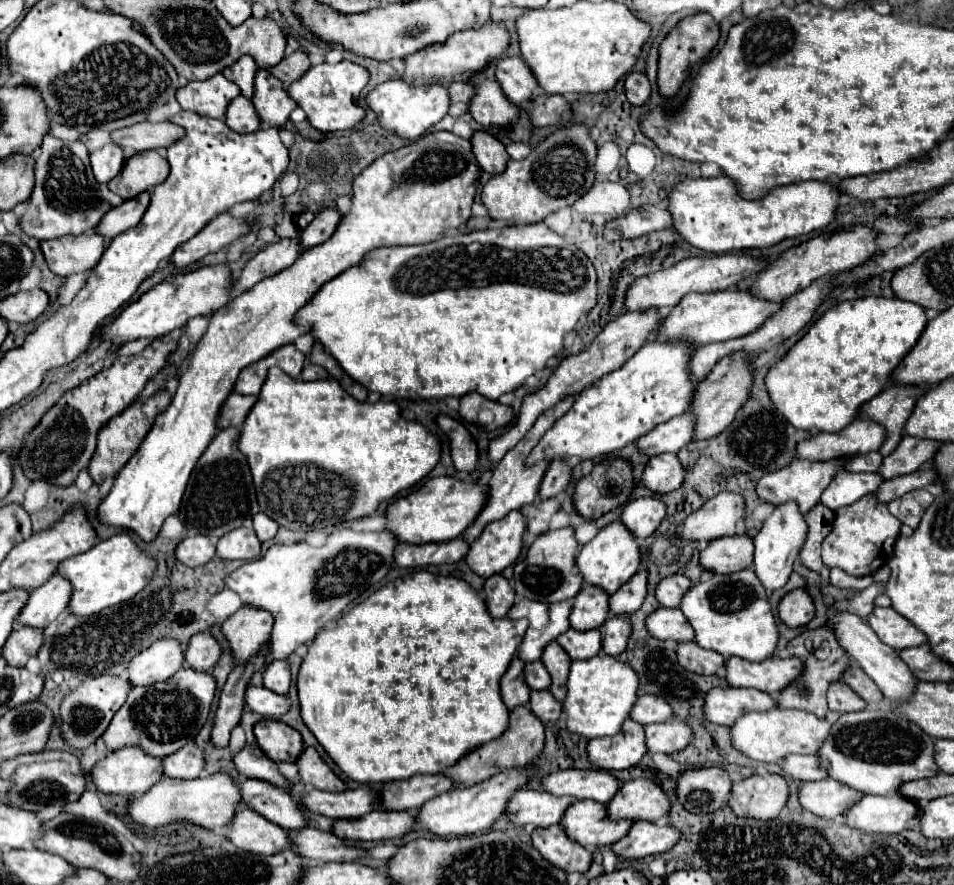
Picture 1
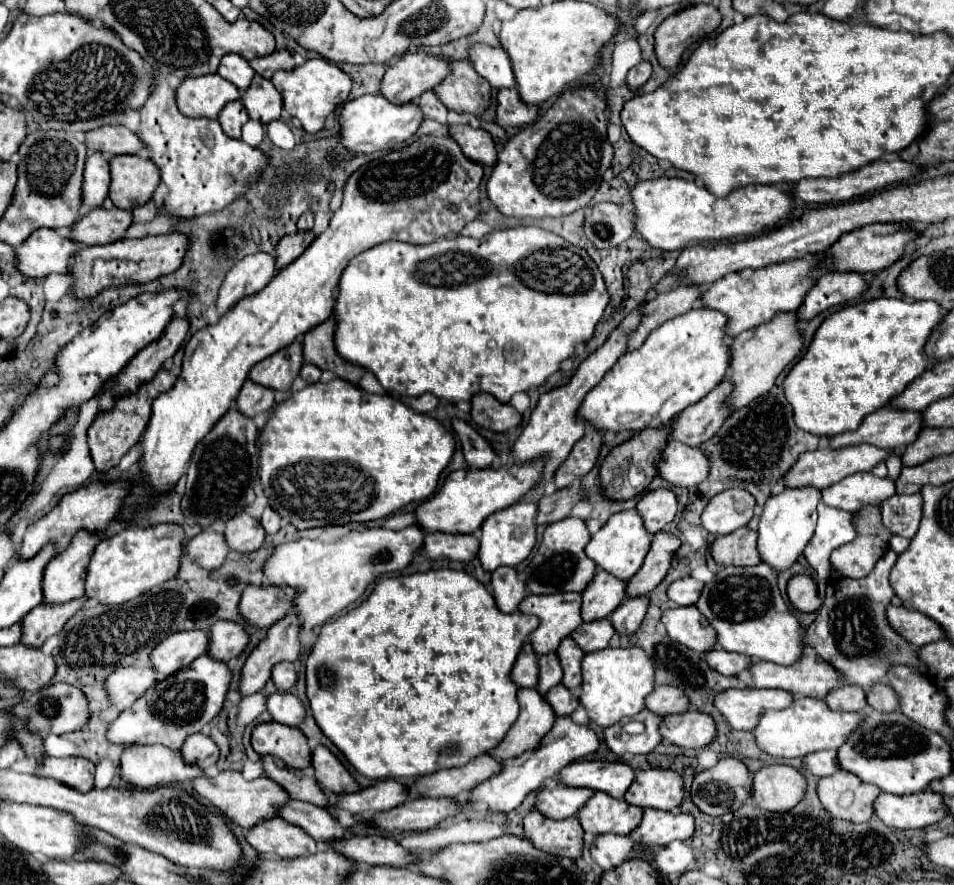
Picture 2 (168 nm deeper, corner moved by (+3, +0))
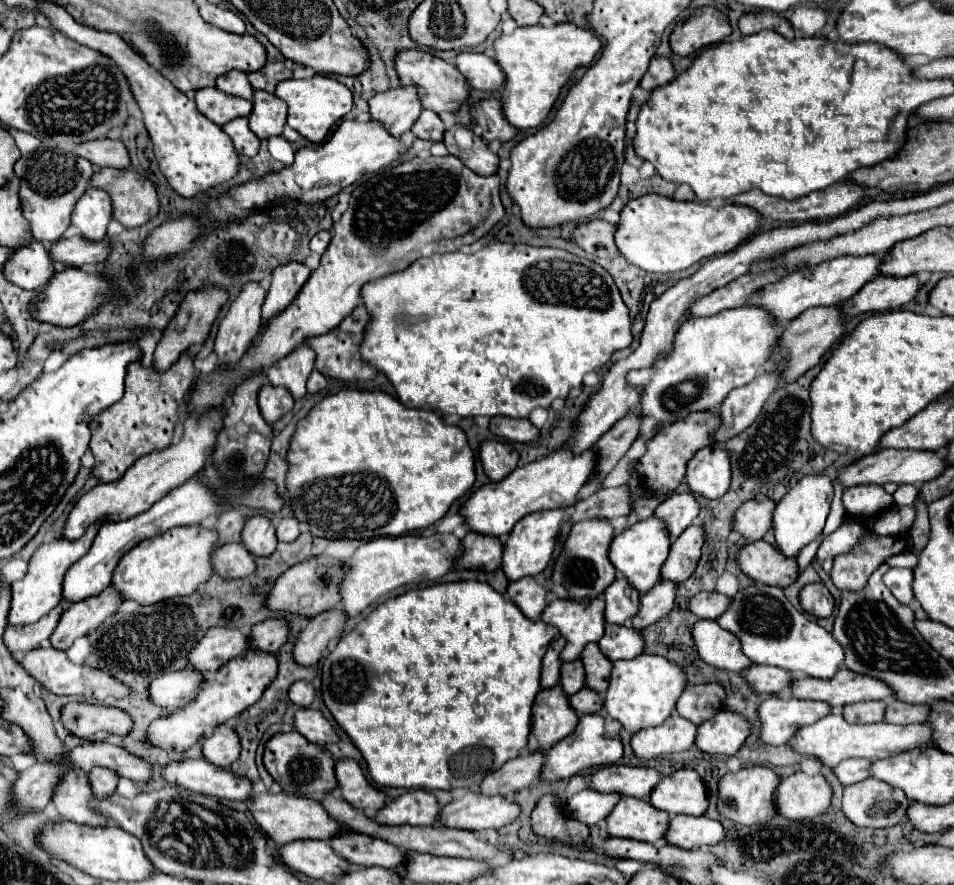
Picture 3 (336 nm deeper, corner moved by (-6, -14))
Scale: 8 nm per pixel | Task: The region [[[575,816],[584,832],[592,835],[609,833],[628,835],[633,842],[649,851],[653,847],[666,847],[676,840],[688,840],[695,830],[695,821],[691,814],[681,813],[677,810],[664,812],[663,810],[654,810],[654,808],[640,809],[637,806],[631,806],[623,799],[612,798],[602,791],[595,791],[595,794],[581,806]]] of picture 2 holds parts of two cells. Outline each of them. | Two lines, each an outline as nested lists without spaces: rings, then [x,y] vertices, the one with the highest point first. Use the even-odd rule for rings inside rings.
[[[595,791],[575,814],[584,832],[592,835],[627,835],[640,825],[643,809],[631,806],[623,799],[612,798],[602,791]]]
[[[646,808],[640,825],[627,835],[650,851],[653,847],[666,847],[676,840],[688,840],[694,830],[695,821],[691,814]]]

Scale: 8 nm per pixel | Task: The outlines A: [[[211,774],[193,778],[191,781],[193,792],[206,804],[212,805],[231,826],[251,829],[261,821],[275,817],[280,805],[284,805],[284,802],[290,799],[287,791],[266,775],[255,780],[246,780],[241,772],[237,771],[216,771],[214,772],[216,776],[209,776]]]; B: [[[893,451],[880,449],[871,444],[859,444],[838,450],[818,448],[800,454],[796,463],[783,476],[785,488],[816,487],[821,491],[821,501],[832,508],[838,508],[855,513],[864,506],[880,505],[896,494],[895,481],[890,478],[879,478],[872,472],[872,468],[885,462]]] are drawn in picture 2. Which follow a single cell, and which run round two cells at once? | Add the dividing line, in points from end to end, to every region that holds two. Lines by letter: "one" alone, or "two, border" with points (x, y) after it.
A: one
B: two, border (871, 471), (852, 473), (828, 485), (821, 491)

